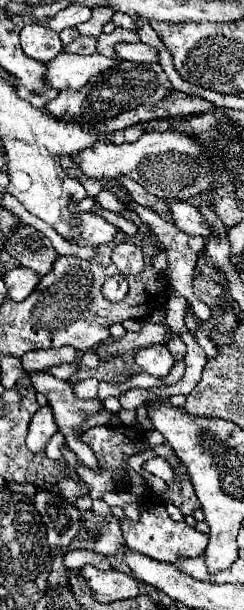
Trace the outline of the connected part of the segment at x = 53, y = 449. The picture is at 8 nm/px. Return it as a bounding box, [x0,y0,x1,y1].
[45,431,66,465]

